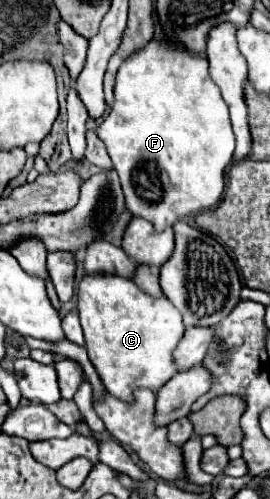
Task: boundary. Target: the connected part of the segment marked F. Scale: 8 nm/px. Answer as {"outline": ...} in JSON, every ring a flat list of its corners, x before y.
{"outline":[[151,39,121,63,115,81,115,101,105,121,97,127,97,135,105,143,121,179,125,203,131,215,151,221,155,229,161,231,183,217,213,209,225,191,225,171,233,163,235,135,231,129,229,109,219,87,209,77,207,57]]}

